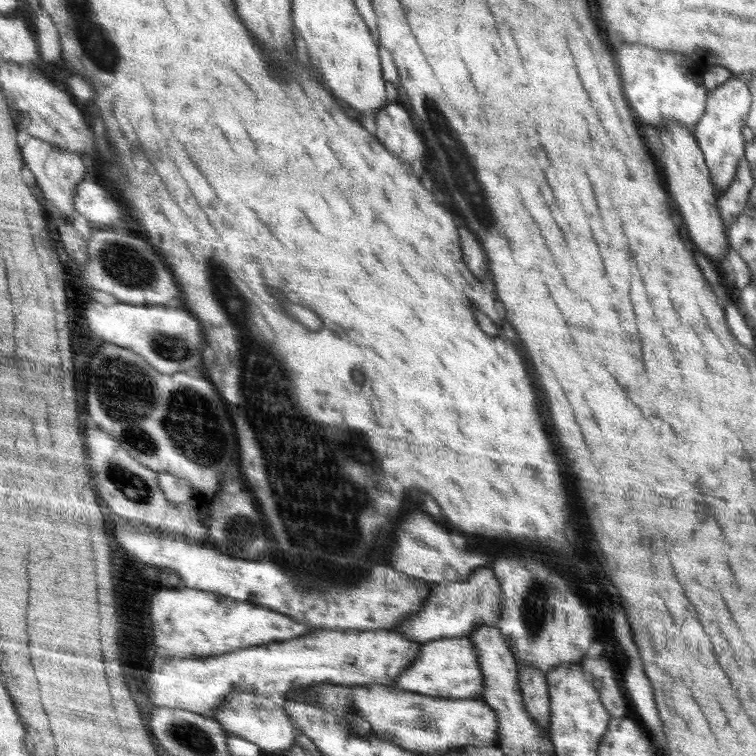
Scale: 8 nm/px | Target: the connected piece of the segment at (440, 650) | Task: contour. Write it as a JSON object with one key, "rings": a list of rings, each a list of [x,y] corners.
{"rings":[[[455,636],[423,642],[418,656],[393,680],[392,686],[437,699],[482,699],[481,674],[469,638]]]}

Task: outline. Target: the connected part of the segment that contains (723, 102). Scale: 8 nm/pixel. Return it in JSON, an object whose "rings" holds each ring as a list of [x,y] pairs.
{"rings":[[[734,75],[724,84],[709,91],[705,111],[696,123],[693,135],[703,152],[705,163],[709,168],[711,180],[716,192],[726,190],[736,176],[741,160],[745,159],[745,144],[741,130],[752,104],[752,93],[745,83],[745,78]]]}

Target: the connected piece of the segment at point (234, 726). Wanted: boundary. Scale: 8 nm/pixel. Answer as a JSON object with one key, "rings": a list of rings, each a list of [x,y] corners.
{"rings":[[[248,692],[229,694],[221,706],[213,710],[210,718],[214,719],[228,736],[241,736],[247,741],[257,744],[264,751],[289,749],[295,743],[297,735],[281,700]]]}

